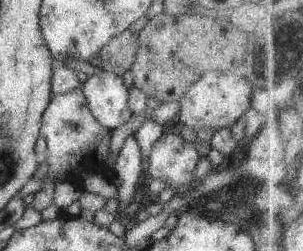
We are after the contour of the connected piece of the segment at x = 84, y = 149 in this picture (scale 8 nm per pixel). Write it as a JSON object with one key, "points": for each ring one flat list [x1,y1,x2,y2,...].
{"points":[[81,89,52,96,41,120,40,136,46,140,46,154,41,161,48,165,45,179,54,177,54,183,59,181,74,181,80,183,80,178,86,175,104,175,112,179,114,168,107,162,111,153,110,144,112,131,96,121,87,105,86,97]]}

